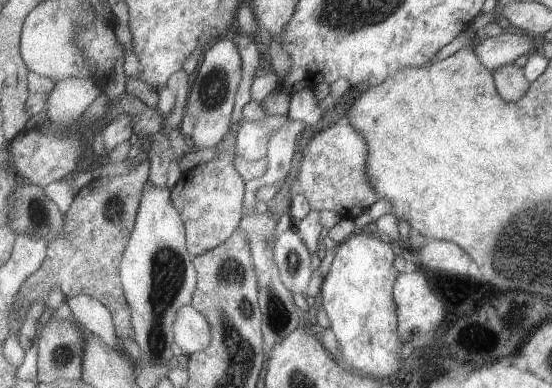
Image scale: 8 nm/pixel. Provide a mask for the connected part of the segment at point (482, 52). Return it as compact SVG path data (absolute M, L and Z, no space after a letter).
M503 31L496 37L485 37L473 45L473 51L492 71L511 65L520 55L535 53L530 35L516 35Z

